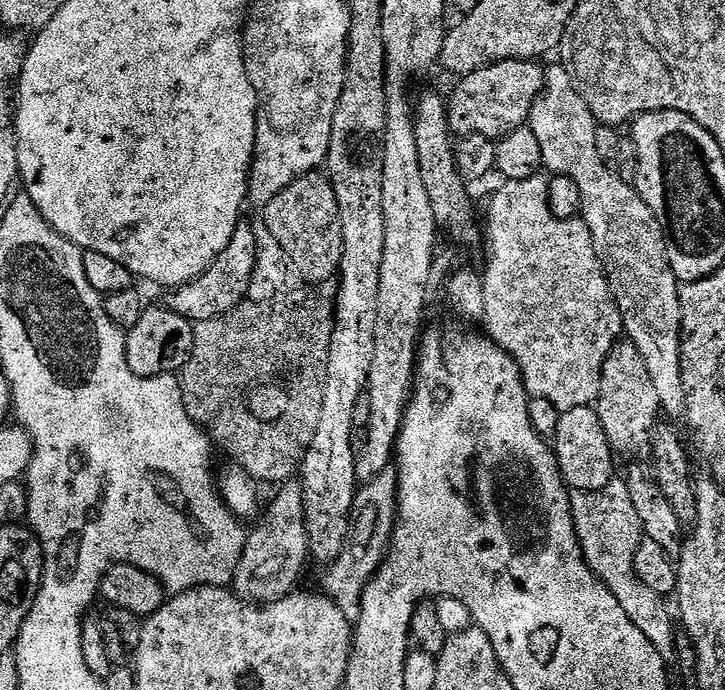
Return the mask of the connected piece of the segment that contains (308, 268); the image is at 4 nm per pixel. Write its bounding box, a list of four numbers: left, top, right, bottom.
[262,171,344,284]

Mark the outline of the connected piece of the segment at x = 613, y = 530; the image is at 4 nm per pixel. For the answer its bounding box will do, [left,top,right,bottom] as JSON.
[572,478,677,662]

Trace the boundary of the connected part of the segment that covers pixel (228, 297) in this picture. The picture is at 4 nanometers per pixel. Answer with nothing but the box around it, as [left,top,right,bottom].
[166,222,256,322]

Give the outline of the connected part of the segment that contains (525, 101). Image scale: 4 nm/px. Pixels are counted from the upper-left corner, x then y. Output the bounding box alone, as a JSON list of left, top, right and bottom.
[447,60,545,141]

